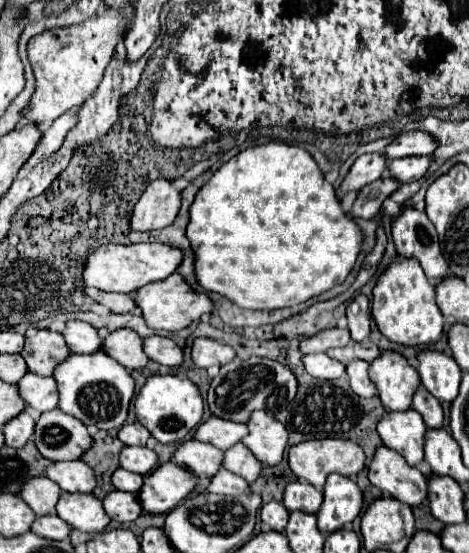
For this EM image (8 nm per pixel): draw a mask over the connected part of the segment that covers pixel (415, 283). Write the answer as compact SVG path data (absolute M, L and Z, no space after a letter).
M395 255L385 271L377 277L373 287L373 303L371 315L379 327L379 331L401 345L425 347L435 343L443 333L443 313L435 303L435 287L423 275L417 259Z

